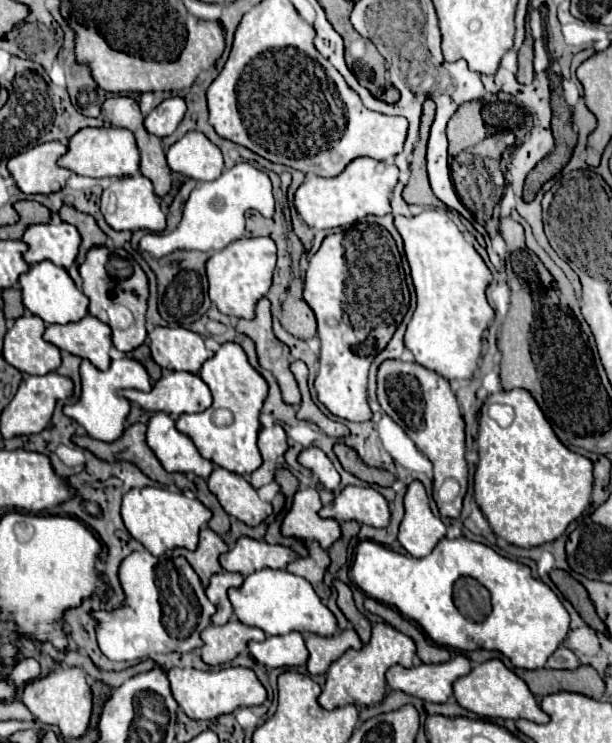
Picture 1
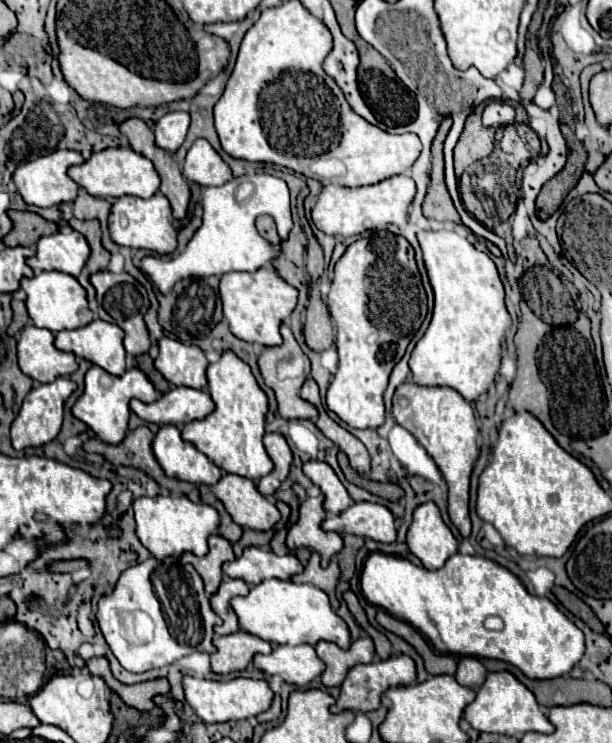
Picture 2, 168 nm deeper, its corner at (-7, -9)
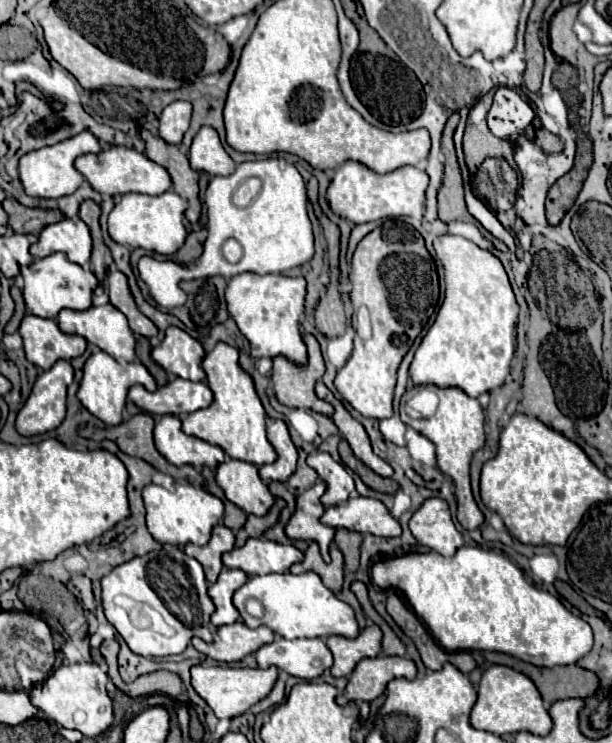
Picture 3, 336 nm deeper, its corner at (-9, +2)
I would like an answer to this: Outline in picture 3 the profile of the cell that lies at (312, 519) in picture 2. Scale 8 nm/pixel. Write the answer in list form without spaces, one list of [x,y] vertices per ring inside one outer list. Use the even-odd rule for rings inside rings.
[[[314,484],[306,492],[302,492],[296,500],[296,512],[286,524],[286,536],[292,540],[312,540],[318,542],[324,560],[330,560],[328,548],[334,540],[334,530],[320,522],[324,514],[324,506],[320,504],[320,496],[324,494],[326,484]]]

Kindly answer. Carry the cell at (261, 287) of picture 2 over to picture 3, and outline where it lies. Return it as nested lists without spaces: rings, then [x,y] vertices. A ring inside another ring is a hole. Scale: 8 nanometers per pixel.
[[[246,272],[242,276],[234,276],[234,280],[228,282],[228,312],[236,320],[240,332],[248,338],[252,358],[284,356],[296,366],[304,366],[308,362],[308,352],[300,330],[300,316],[304,314],[304,296],[304,278],[290,278],[282,274],[254,276],[252,272]]]

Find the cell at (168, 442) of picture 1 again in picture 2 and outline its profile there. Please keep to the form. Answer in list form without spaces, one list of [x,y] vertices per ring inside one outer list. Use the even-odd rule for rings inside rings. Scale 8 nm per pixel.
[[[174,425],[160,427],[152,449],[168,477],[204,485],[216,485],[222,477],[222,471],[192,443],[184,441]]]

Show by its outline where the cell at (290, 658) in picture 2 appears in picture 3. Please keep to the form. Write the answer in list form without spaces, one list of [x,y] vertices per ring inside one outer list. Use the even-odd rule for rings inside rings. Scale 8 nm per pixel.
[[[276,638],[256,652],[258,668],[276,666],[290,676],[302,680],[318,678],[332,666],[332,652],[322,638]]]

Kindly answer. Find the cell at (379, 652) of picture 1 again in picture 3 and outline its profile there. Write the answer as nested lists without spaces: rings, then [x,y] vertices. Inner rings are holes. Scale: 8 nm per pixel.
[[[400,656],[364,658],[350,674],[346,690],[338,696],[338,704],[346,704],[350,700],[372,702],[386,690],[386,684],[394,678],[414,680],[416,664],[412,660],[400,658]]]

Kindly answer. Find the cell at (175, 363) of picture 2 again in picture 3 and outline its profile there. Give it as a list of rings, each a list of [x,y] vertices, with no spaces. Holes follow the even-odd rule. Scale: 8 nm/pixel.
[[[170,326],[166,338],[160,346],[152,348],[152,358],[168,372],[186,380],[202,382],[206,378],[200,362],[204,358],[204,348],[184,330]]]

